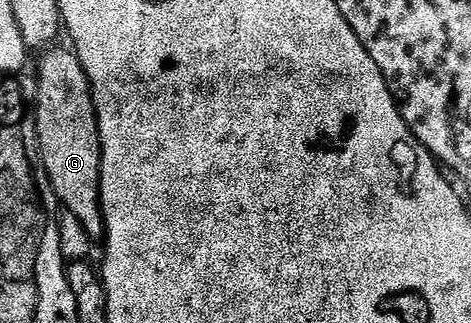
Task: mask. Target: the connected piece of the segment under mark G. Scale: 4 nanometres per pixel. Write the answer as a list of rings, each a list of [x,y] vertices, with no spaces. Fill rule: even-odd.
[[[55,45],[41,55],[42,63],[36,73],[36,105],[34,123],[38,129],[38,151],[54,194],[58,197],[62,210],[72,212],[80,224],[84,224],[84,232],[92,240],[105,235],[106,221],[102,215],[102,141],[98,131],[98,113],[94,107],[94,90],[90,86],[88,76],[80,64],[73,49]]]

